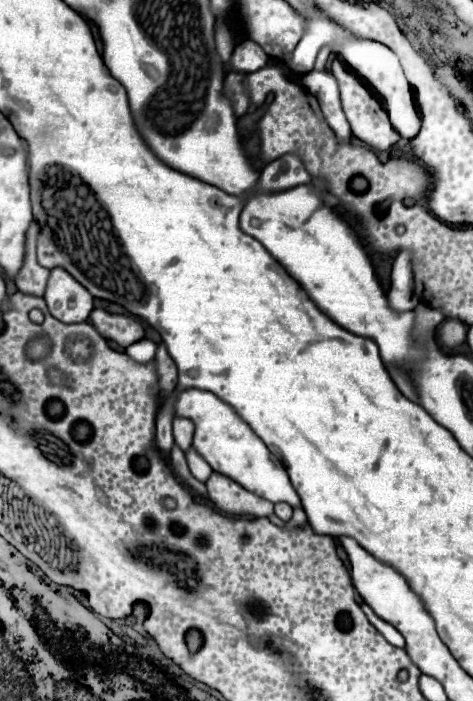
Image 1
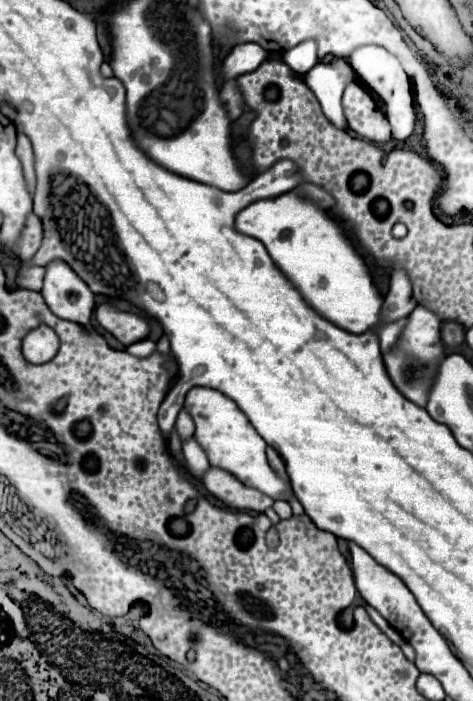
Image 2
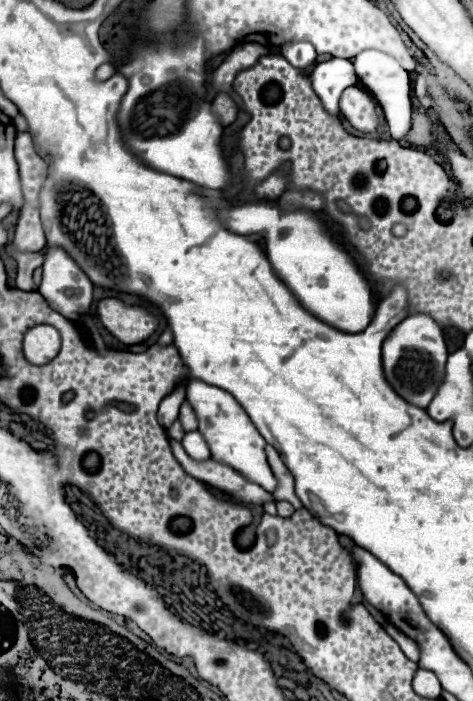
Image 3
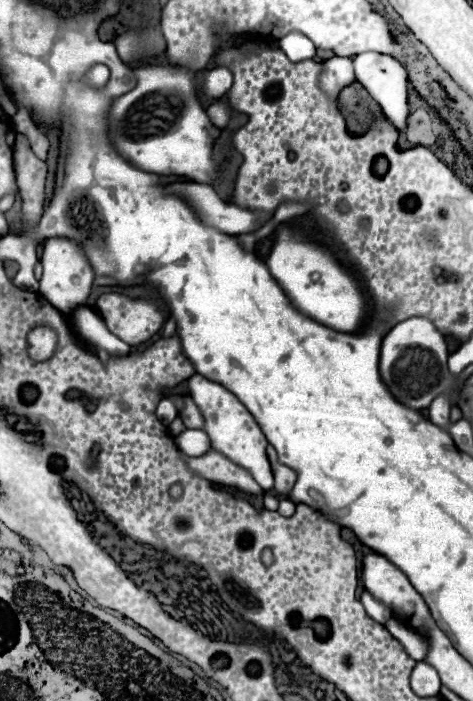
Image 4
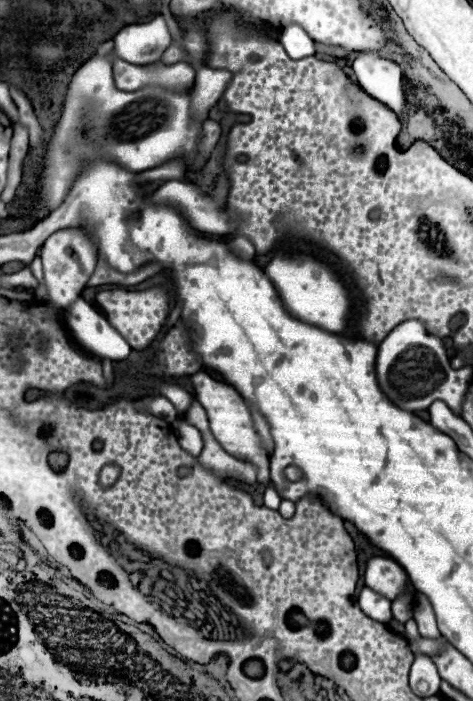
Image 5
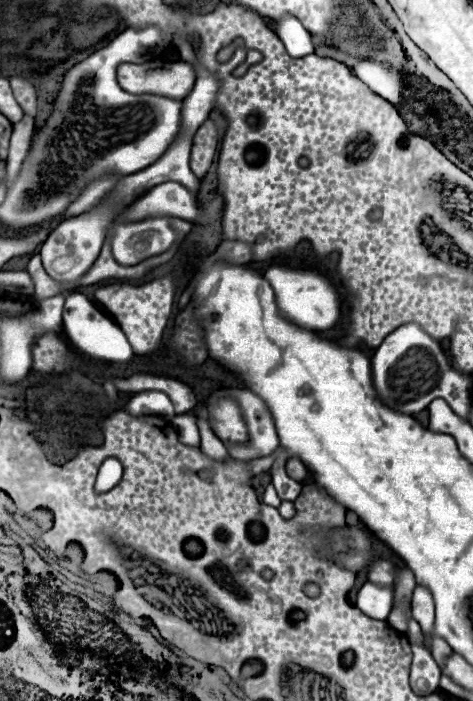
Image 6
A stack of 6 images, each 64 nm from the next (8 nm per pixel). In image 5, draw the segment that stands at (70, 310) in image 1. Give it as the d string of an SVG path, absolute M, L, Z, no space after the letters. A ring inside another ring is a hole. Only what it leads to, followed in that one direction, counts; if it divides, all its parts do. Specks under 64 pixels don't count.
M78 230L54 232L54 236L50 236L42 244L40 258L44 264L44 286L48 292L48 300L58 304L60 308L68 308L72 302L78 300L78 296L82 296L86 282L90 280L90 276L96 270L94 244L90 242L90 238L84 232L78 232Z

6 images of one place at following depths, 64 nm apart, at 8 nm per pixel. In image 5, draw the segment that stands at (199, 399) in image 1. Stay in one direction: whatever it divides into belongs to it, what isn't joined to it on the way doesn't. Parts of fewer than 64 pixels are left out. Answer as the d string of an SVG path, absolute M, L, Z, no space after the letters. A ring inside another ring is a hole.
M196 372L192 376L192 388L196 392L196 400L202 404L202 408L208 414L208 422L210 422L210 432L216 438L216 442L234 458L250 462L258 468L258 482L268 486L270 484L270 468L268 468L268 454L264 452L264 444L260 442L260 436L254 428L254 420L250 414L250 408L246 406L246 402L242 400L242 396L238 396L238 392L222 382L216 382L214 378L210 378L206 372Z

